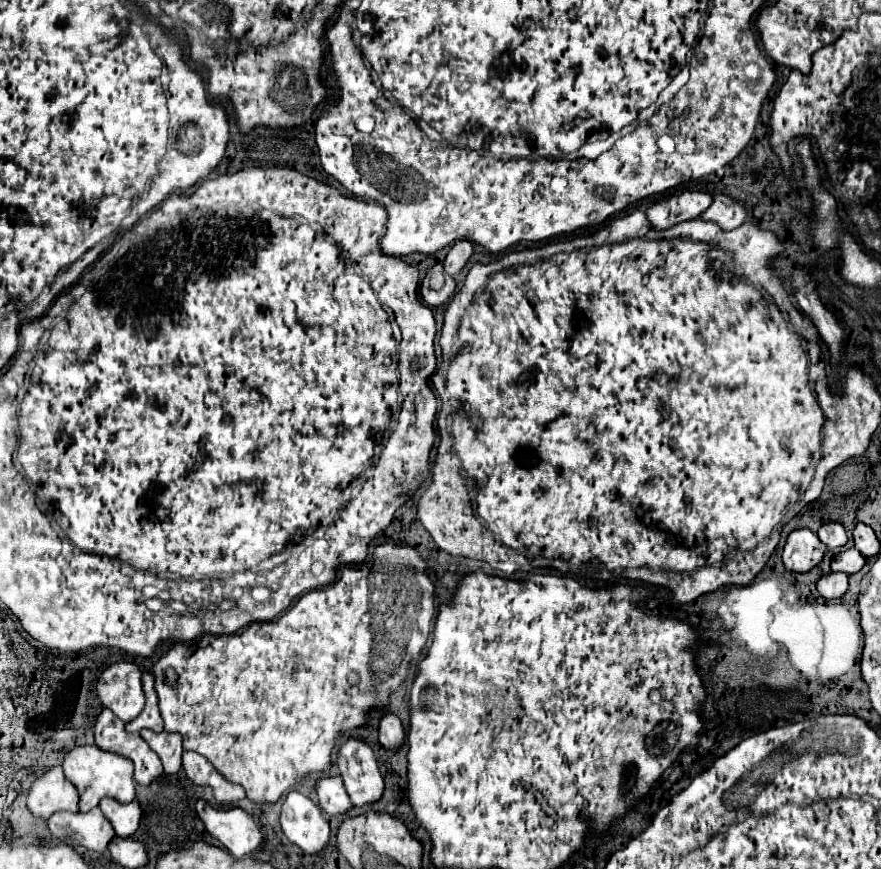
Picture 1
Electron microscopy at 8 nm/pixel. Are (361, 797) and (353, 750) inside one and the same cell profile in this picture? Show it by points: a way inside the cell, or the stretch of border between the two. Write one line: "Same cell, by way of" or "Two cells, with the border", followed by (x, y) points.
Same cell, by way of (365, 796), (370, 775), (359, 744)

